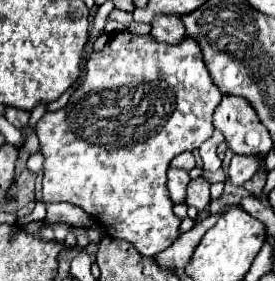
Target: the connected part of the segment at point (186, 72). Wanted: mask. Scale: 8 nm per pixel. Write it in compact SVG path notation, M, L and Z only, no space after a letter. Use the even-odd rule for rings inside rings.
M113 33L101 51L89 55L87 77L79 89L75 89L69 103L59 111L45 113L35 127L41 153L45 155L43 201L67 201L81 207L95 221L103 221L103 231L109 237L133 243L141 255L151 257L165 251L179 237L181 223L167 197L165 171L175 155L201 147L201 143L213 135L211 115L221 97L203 65L203 55L195 41L183 39L175 45L167 45L155 41L153 35Z

